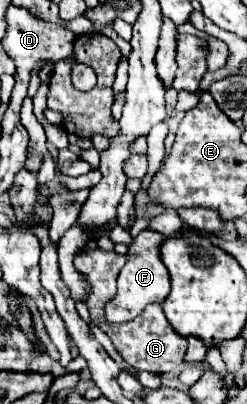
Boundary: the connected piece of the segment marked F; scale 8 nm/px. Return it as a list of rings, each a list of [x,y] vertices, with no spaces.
[[[144,229],[138,237],[134,237],[134,241],[128,249],[128,261],[118,275],[118,293],[106,305],[106,319],[110,323],[132,321],[136,315],[142,313],[142,309],[146,305],[162,303],[168,297],[170,275],[168,275],[168,269],[164,267],[164,263],[160,259],[160,247],[162,247],[164,239],[166,239],[164,235],[160,235],[156,231],[150,231],[150,229]]]

